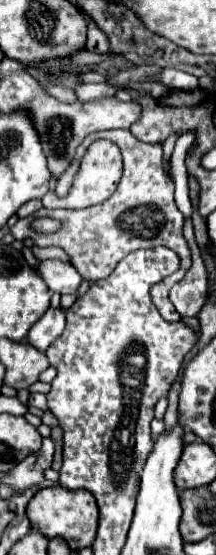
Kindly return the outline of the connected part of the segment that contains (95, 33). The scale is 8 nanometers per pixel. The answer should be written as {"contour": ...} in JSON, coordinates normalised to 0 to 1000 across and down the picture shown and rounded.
{"contour":[[[403,29],[403,36],[412,36],[412,58],[403,58],[412,72],[403,72],[394,86],[421,94],[449,94],[449,97],[495,97],[505,94],[505,72],[495,72],[486,58],[468,58],[412,29]]]}

